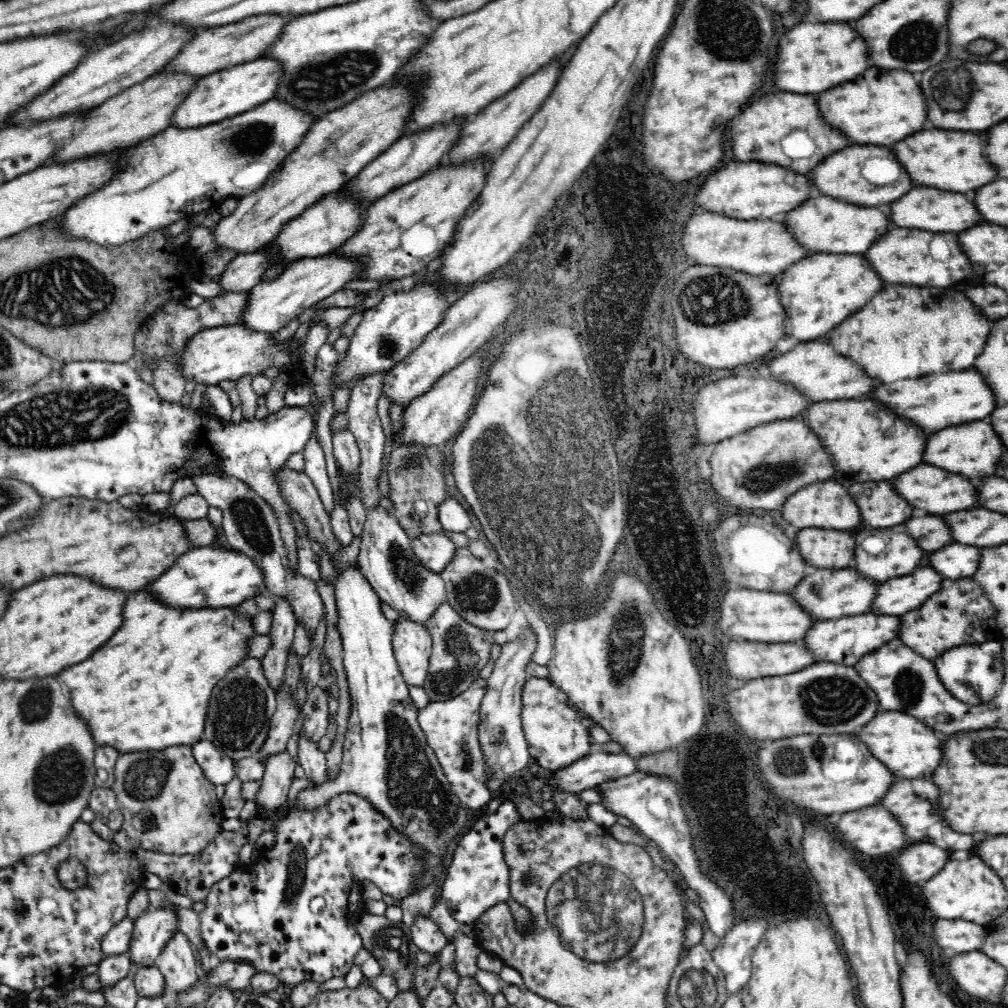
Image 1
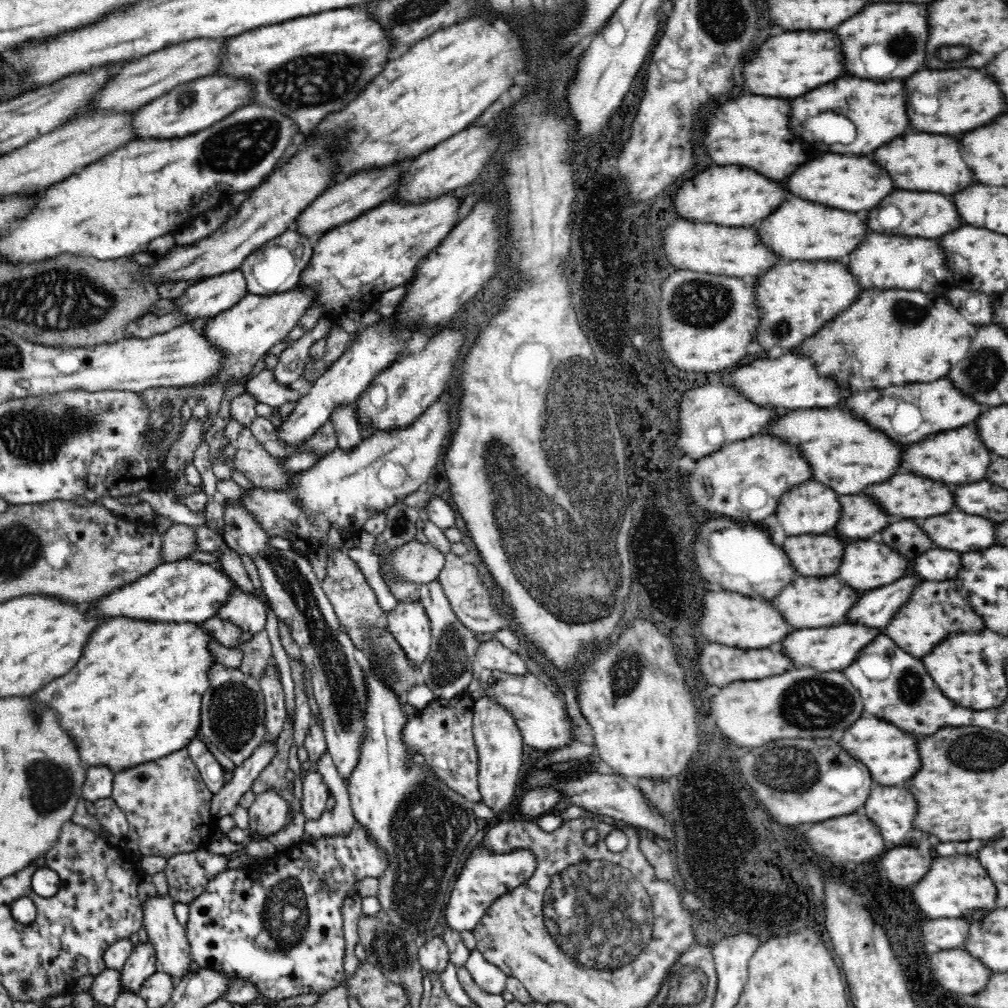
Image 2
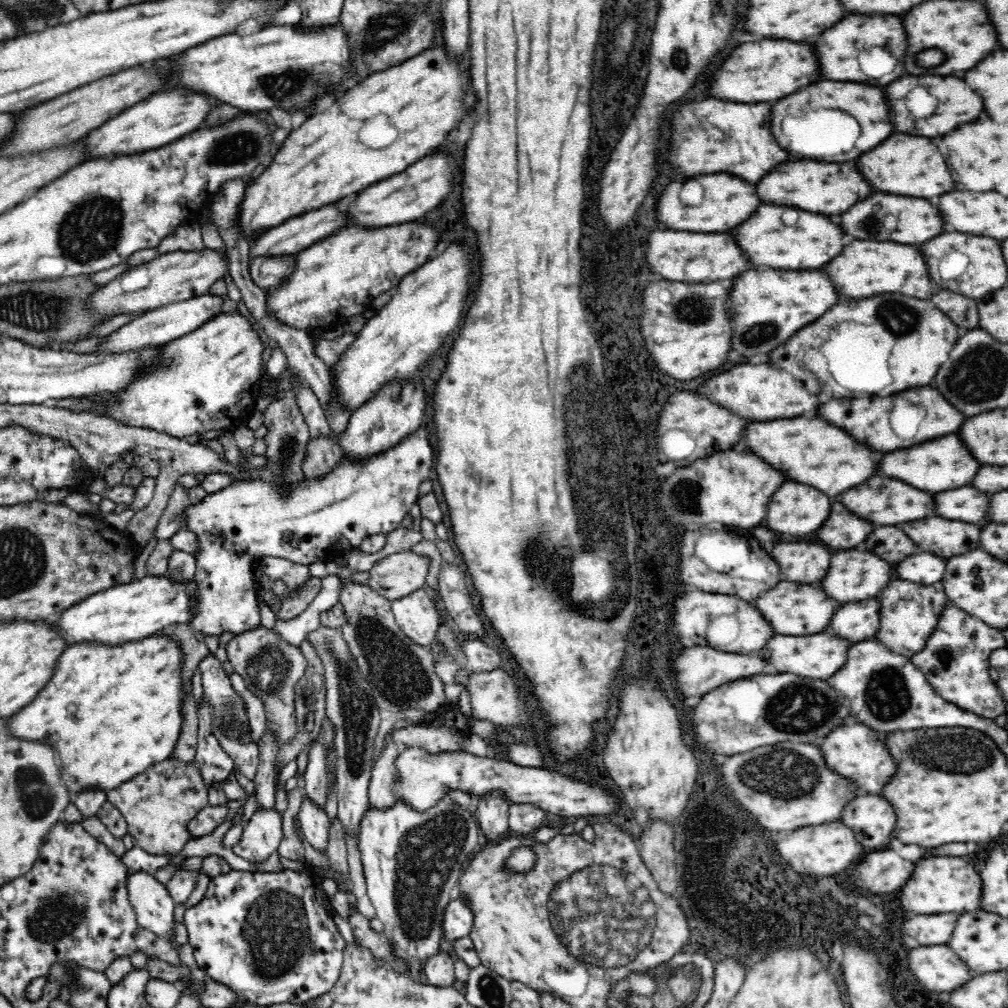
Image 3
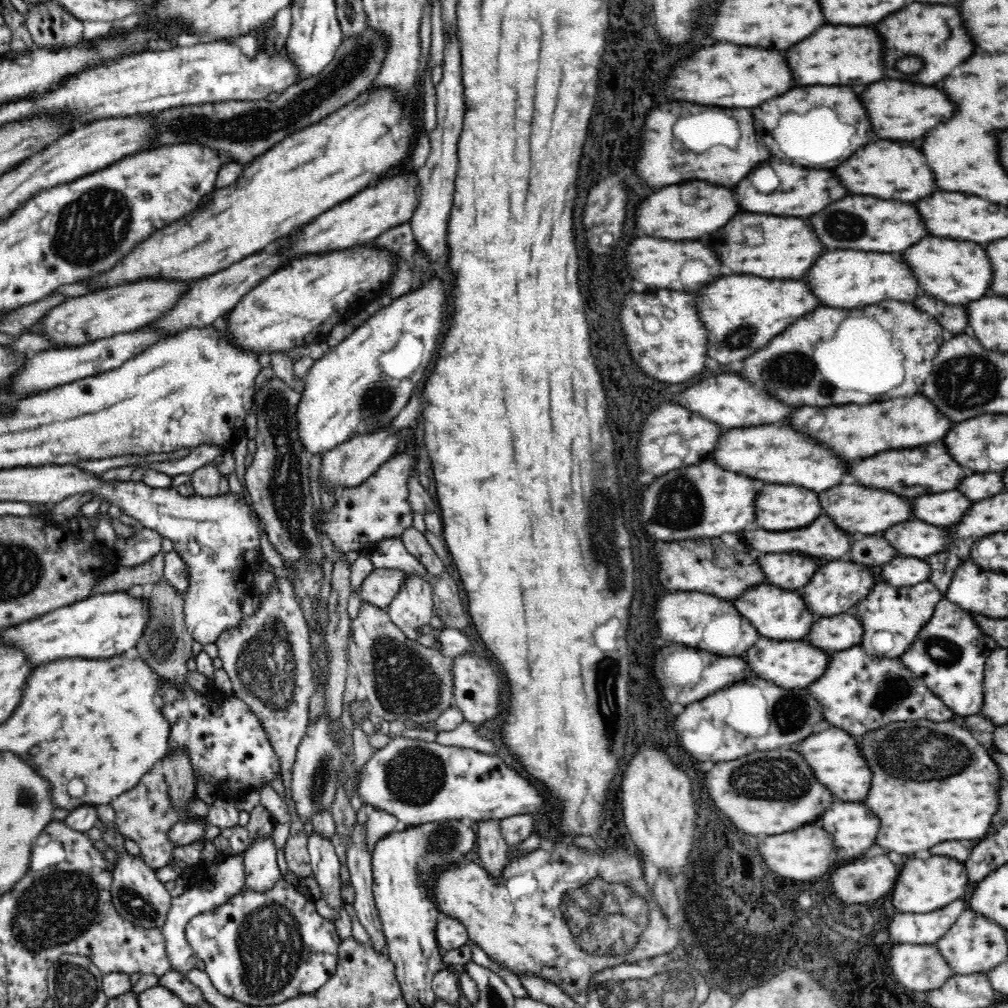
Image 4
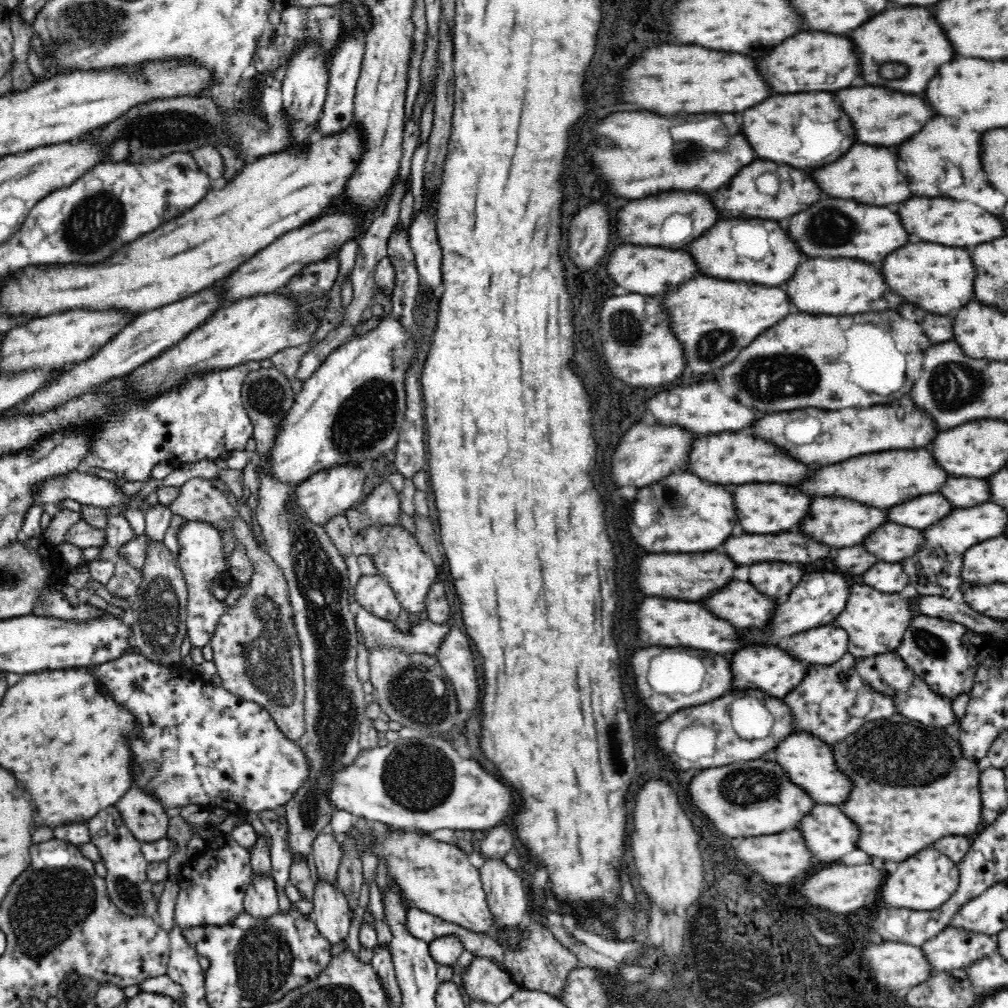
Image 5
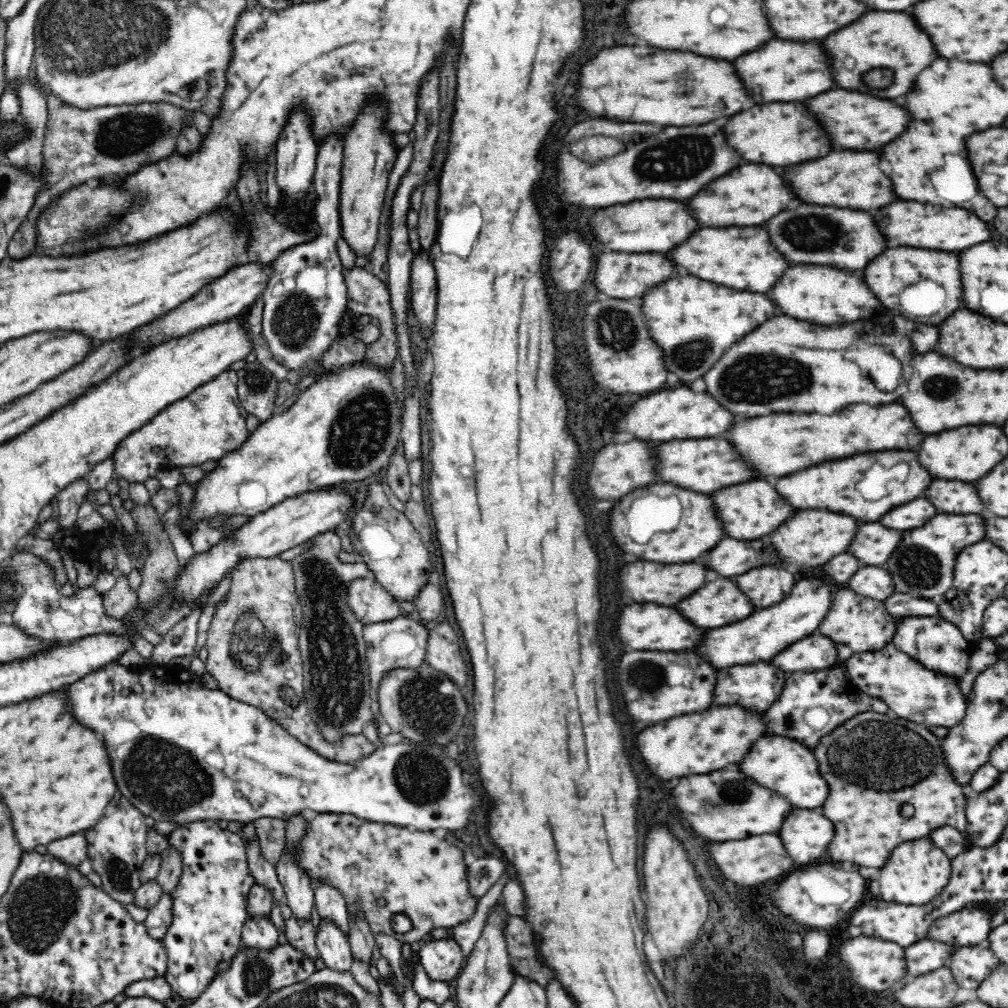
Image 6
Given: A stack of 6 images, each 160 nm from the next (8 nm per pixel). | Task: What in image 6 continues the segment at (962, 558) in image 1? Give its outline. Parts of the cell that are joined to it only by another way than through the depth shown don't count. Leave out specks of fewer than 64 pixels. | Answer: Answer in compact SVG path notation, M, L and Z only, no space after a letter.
M861 566L846 583L856 594L881 601L895 592L890 573L880 566Z

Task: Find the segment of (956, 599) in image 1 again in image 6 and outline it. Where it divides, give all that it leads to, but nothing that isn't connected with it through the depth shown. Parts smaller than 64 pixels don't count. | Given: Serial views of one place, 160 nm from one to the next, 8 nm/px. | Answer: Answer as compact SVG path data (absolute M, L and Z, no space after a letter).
M845 588L833 594L832 606L824 620L818 624L816 633L830 638L836 647L837 658L847 661L856 653L884 648L894 636L896 630L894 620L892 615L888 615L881 600L864 597L852 589Z

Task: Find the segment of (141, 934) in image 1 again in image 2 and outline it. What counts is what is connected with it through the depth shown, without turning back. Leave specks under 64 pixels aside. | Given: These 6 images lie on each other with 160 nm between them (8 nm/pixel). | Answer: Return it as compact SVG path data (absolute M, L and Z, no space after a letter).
M138 944L133 948L121 972L120 993L139 994L140 987L158 970L154 947L151 944Z

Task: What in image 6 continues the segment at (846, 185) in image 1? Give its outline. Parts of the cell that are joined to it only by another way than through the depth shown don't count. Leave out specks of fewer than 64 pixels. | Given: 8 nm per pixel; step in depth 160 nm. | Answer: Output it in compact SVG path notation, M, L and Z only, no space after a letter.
M746 164L720 176L720 180L708 184L704 192L692 196L688 200L688 210L694 214L700 226L708 226L708 228L754 226L770 220L780 210L786 210L786 206L792 200L796 200L796 196L784 184L784 178L778 172L774 172L774 168L764 164Z

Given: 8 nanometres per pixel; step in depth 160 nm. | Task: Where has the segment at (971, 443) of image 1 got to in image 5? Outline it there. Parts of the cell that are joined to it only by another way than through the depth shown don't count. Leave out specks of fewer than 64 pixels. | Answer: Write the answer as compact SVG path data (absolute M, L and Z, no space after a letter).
M890 450L822 466L812 478L800 482L796 488L808 496L842 496L874 508L890 508L896 502L906 502L922 494L936 492L946 478L948 474L938 468L928 450Z

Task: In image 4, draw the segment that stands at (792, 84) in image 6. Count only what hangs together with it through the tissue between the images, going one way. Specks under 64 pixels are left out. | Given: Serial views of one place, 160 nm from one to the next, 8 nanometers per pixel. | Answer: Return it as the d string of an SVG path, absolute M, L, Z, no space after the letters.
M822 26L812 36L804 38L800 44L786 50L788 66L792 68L792 76L800 86L814 84L840 84L840 86L856 86L856 84L872 84L884 80L884 64L882 64L882 42L880 36L870 26Z

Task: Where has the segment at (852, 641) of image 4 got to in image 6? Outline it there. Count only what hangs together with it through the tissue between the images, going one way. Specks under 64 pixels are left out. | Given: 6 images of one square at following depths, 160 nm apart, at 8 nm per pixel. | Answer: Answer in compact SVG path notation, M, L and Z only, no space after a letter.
M815 633L802 640L797 640L780 651L769 662L789 674L832 668L837 660L836 647L834 647L832 640Z

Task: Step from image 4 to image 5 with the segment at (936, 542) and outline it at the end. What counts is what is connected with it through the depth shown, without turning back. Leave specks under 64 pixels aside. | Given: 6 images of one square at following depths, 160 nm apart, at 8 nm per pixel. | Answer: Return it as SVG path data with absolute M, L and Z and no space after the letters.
M886 522L876 532L870 532L864 540L864 548L870 551L878 561L898 563L907 557L912 557L914 552L924 542L920 530L912 530L894 522Z

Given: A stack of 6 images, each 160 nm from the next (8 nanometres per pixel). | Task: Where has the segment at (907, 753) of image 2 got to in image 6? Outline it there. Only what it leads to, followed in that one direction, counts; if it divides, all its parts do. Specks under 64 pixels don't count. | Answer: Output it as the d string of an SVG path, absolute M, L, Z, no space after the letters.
M763 735L764 738L754 740L752 752L738 762L740 772L752 776L758 784L764 784L772 792L784 796L794 808L818 808L824 804L828 796L828 786L820 778L818 763L814 759L811 748L783 736Z

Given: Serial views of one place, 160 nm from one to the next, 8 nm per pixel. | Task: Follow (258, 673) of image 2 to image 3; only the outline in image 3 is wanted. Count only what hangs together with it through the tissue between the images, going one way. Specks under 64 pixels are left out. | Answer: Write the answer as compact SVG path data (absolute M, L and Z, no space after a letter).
M234 672L229 677L232 688L234 688L234 691L240 696L243 702L242 707L246 710L246 717L248 718L248 725L250 726L250 740L259 745L260 740L262 740L266 734L264 703L247 690L239 674Z

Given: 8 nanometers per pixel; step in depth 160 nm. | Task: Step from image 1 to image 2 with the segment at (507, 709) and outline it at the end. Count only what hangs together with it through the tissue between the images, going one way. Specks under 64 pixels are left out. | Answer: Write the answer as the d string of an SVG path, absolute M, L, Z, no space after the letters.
M484 696L474 703L473 737L477 755L479 756L479 791L481 801L490 807L494 817L500 820L503 814L509 814L515 800L517 785L520 785L520 766L524 756L524 741L522 735L512 720L510 713L503 710L499 704L492 703Z

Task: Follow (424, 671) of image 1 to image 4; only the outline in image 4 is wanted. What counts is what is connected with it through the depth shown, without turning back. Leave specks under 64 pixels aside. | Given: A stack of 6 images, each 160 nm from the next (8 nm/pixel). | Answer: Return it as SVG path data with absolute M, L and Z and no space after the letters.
M406 573L404 584L387 608L392 623L409 639L418 638L418 628L429 629L433 616L433 586L427 578Z

